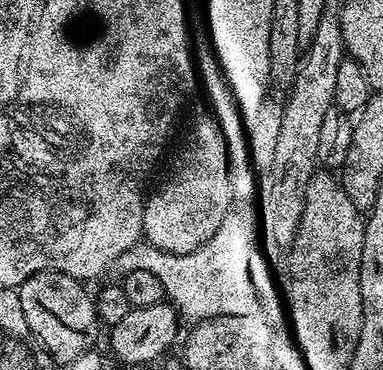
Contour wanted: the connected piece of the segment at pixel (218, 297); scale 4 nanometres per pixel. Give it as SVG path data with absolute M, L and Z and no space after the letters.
M229 152L226 203L222 220L214 235L198 251L187 252L182 256L162 252L147 243L138 243L119 256L115 268L120 269L119 272L123 274L134 270L149 271L159 281L165 298L177 314L181 318L190 319L191 322L230 315L253 316L260 299L254 291L249 271L250 257L256 252L260 237L258 207L254 197L252 201L252 187L257 183L257 178L251 170L249 152Z

